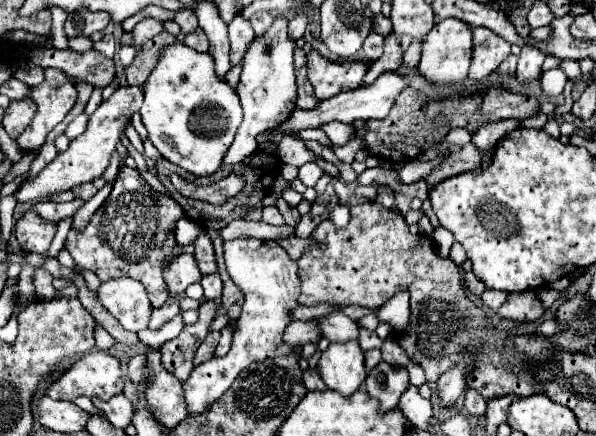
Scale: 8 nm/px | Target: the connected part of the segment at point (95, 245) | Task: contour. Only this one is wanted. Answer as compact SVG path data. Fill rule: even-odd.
M124 166L116 178L112 194L108 196L106 204L102 204L96 210L96 214L88 222L88 228L84 228L82 232L70 230L68 240L70 240L70 254L80 268L92 270L102 282L120 276L130 276L142 282L152 306L160 308L168 298L162 268L170 260L180 256L180 252L176 252L178 244L174 238L174 230L176 222L182 216L176 216L180 208L172 198L168 198L166 194L150 194L150 192L152 188L142 180L140 172Z

